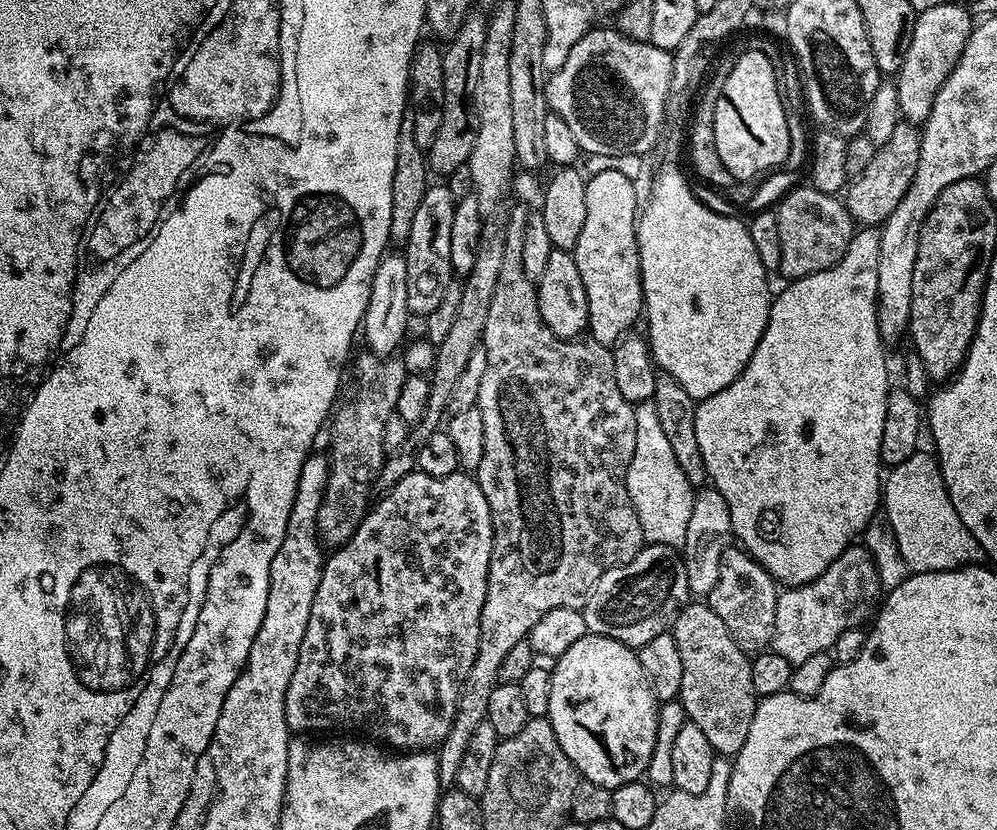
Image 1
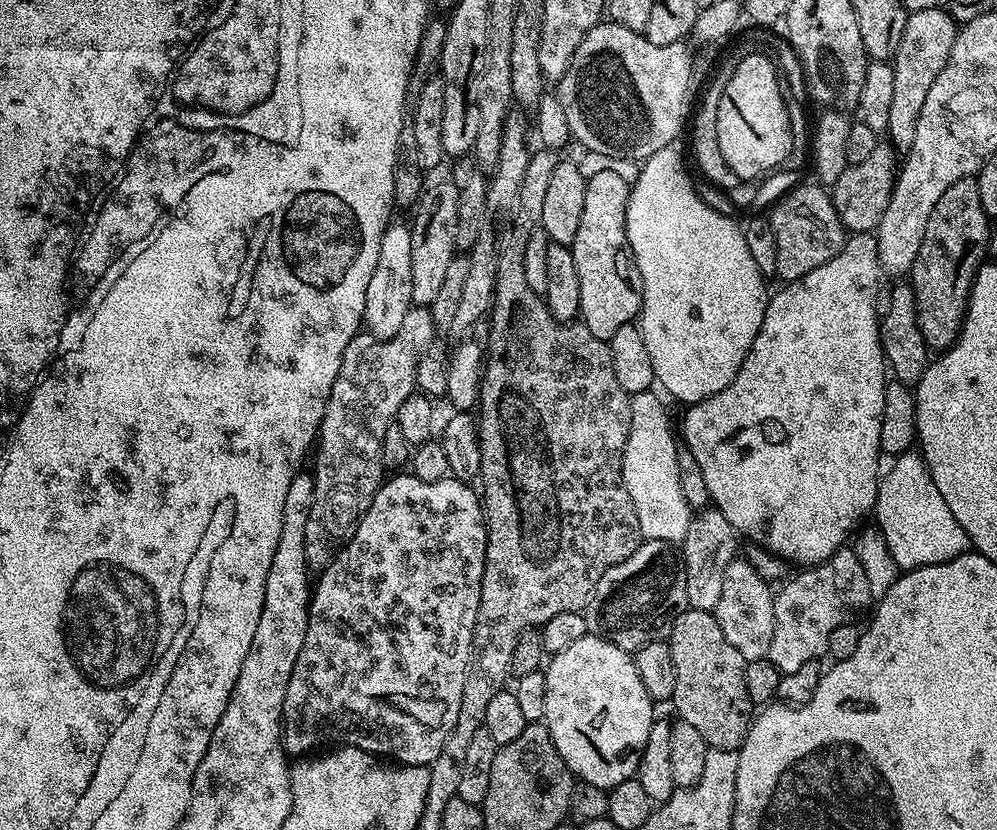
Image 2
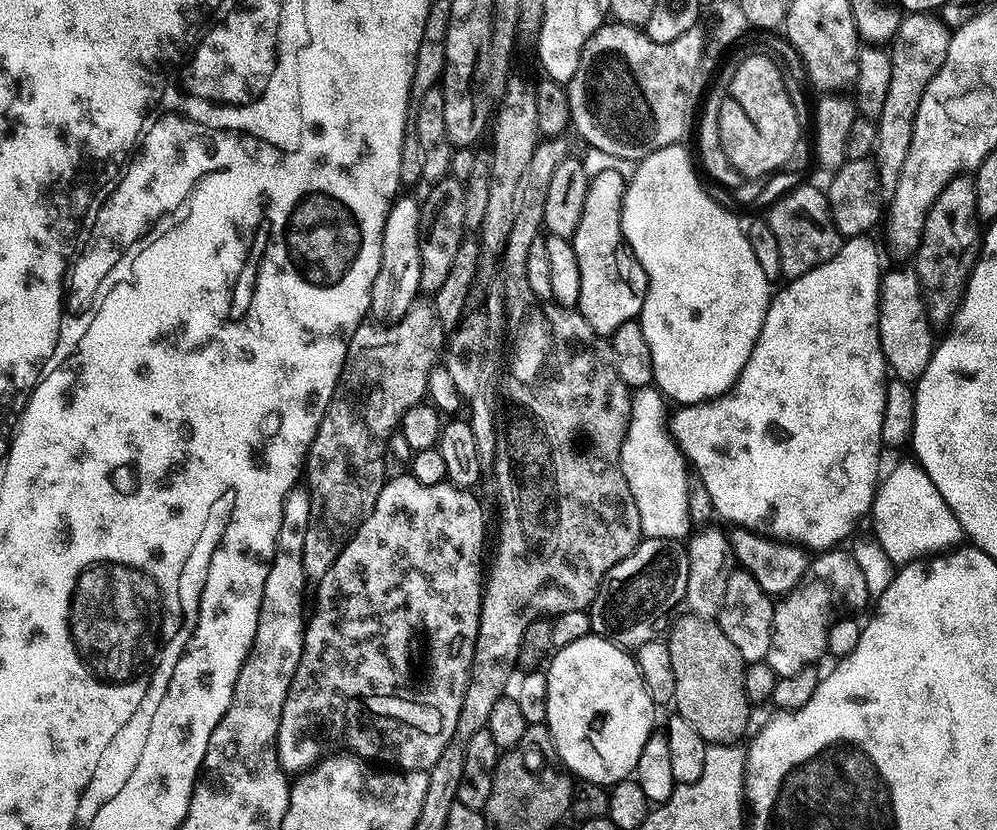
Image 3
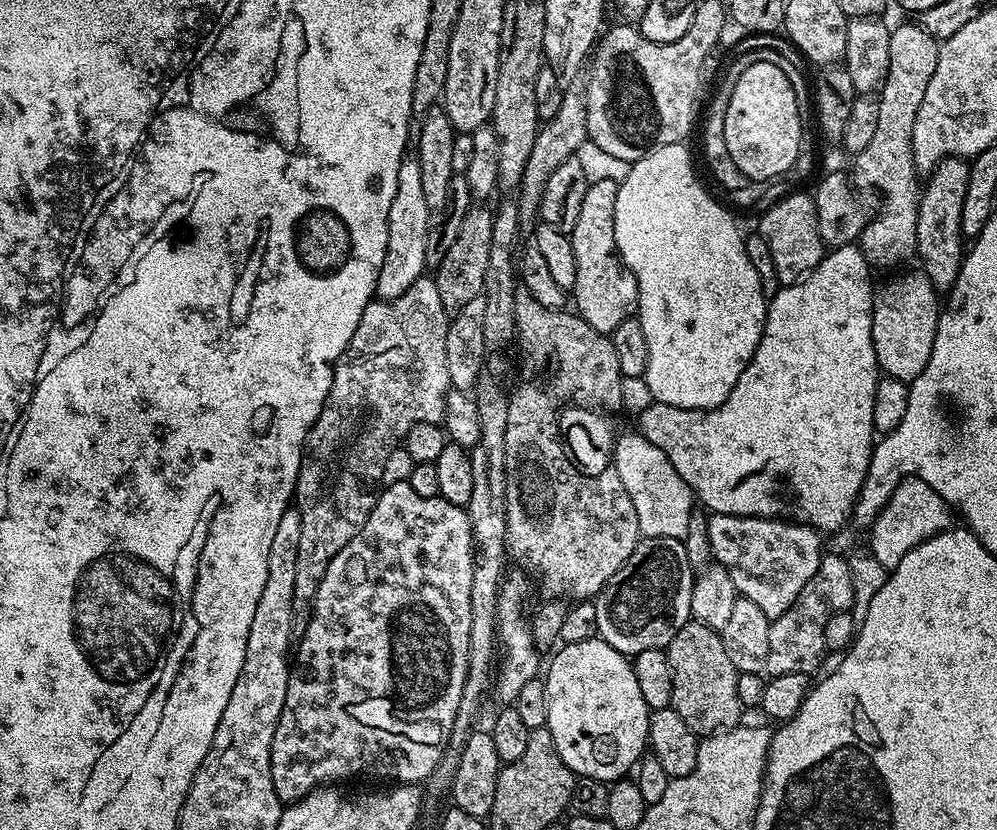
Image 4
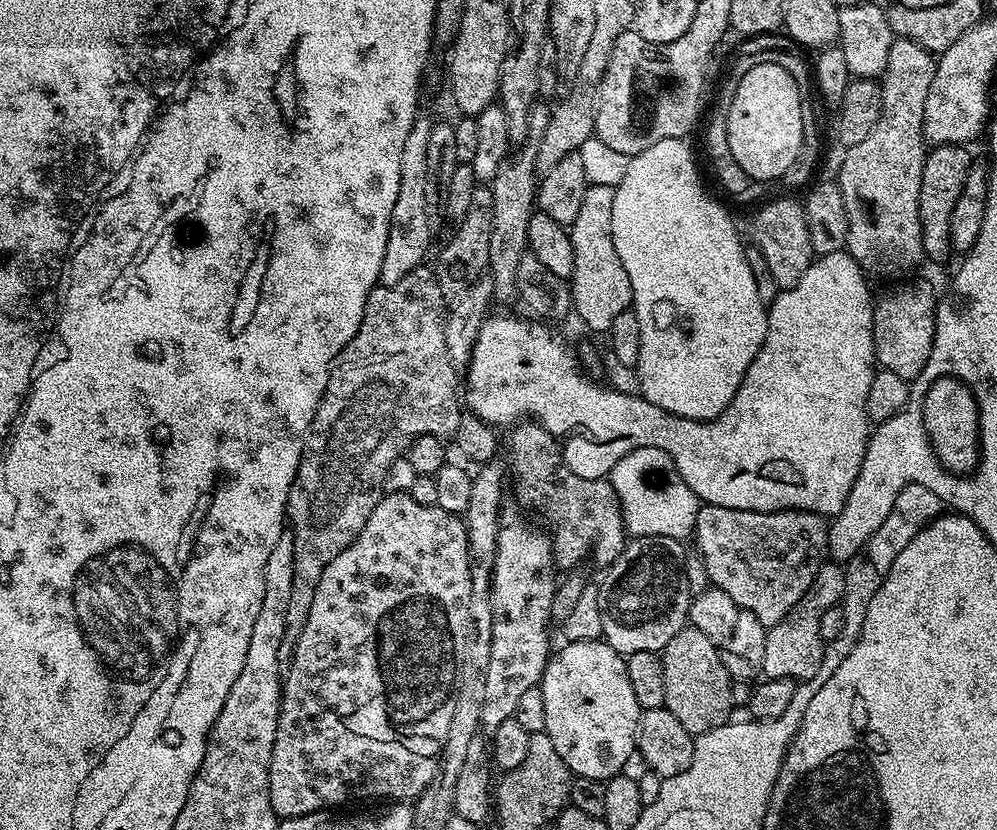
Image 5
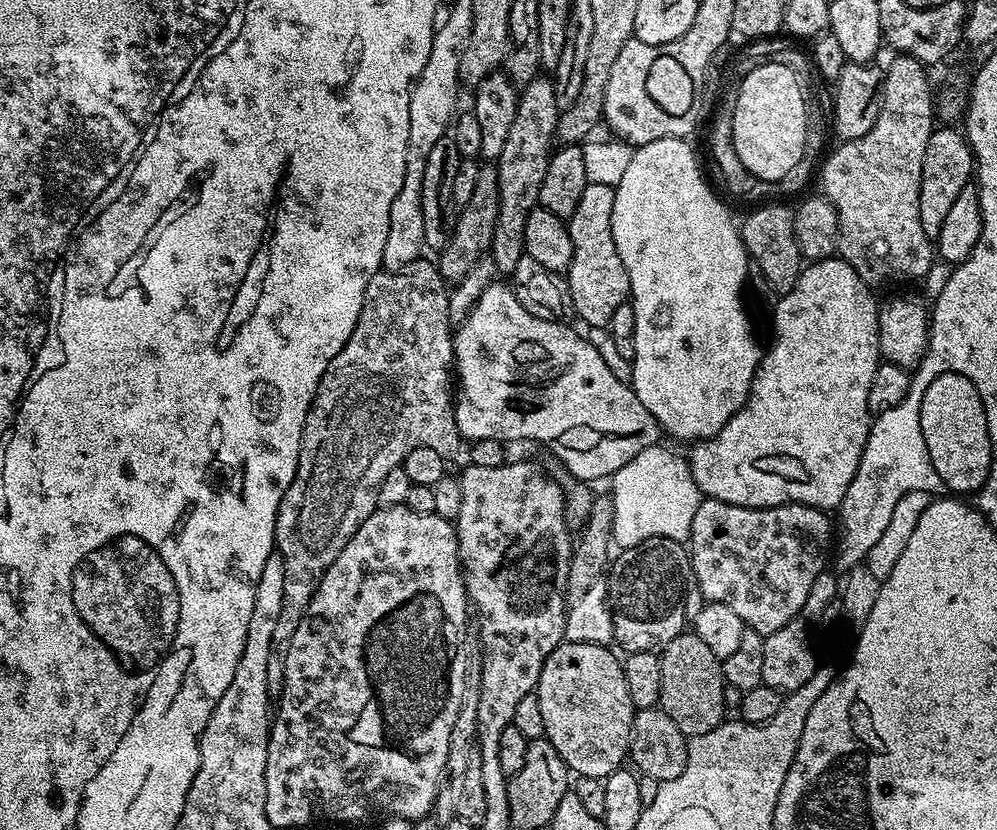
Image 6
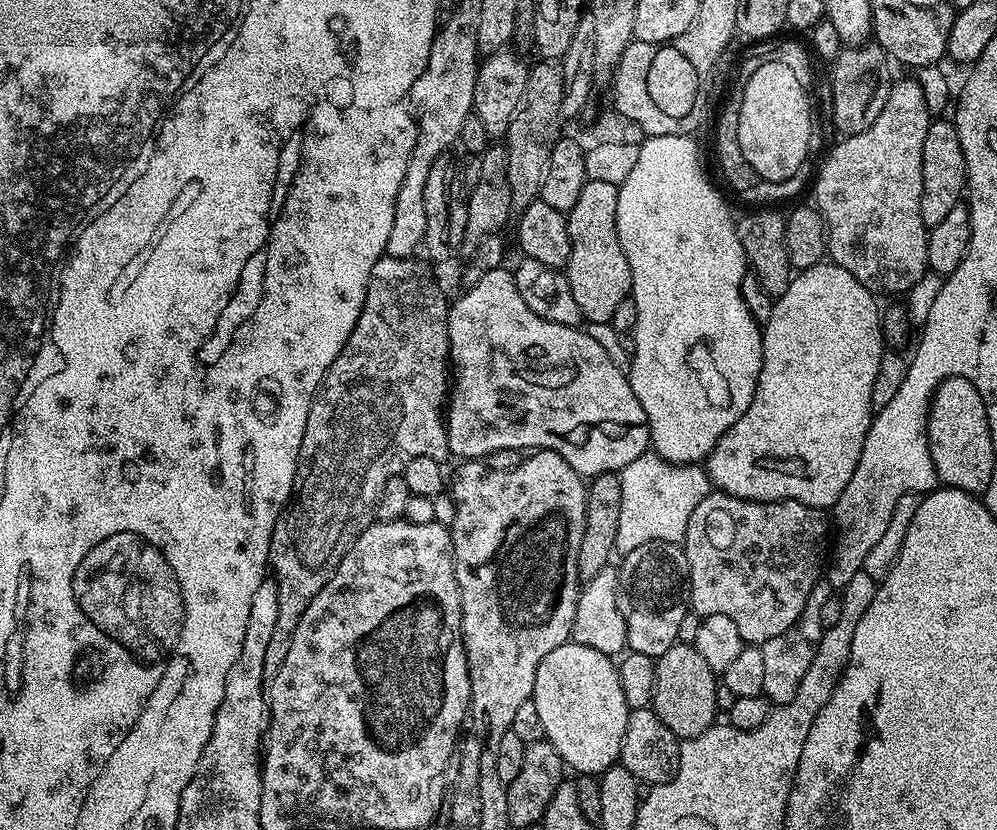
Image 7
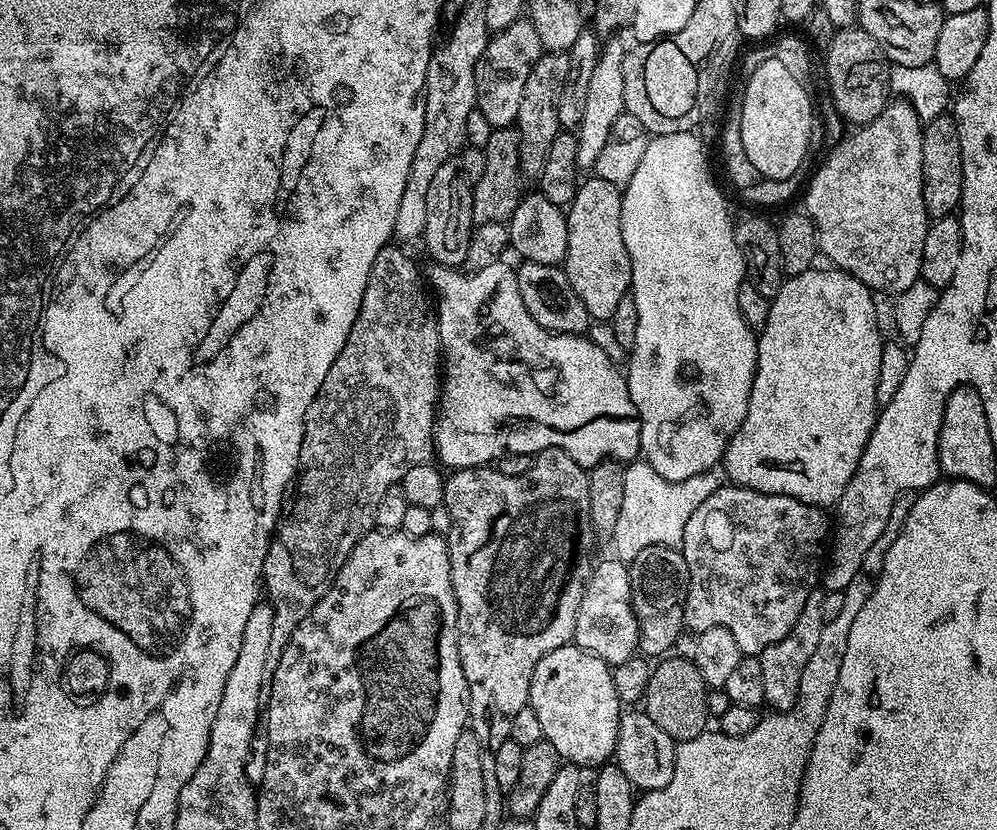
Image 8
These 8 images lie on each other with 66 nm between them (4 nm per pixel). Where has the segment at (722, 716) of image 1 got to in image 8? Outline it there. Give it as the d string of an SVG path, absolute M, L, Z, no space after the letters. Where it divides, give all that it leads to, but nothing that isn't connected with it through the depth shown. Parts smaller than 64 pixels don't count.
M676 655L661 659L653 667L642 701L642 710L647 716L654 718L656 725L662 726L662 730L666 730L672 740L679 742L698 738L709 727L710 717L706 710L706 694L709 687L691 659L684 657L683 660Z

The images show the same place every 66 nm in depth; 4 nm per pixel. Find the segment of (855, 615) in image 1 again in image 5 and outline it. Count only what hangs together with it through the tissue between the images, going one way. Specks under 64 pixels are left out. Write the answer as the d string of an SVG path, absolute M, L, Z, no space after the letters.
M826 562L818 570L810 590L777 624L771 625L766 632L765 657L760 672L767 679L786 678L803 682L812 680L818 674L818 666L822 666L824 657L824 641L818 634L818 622L822 622L822 614L830 610L830 606L840 604L844 599L844 573L835 563Z

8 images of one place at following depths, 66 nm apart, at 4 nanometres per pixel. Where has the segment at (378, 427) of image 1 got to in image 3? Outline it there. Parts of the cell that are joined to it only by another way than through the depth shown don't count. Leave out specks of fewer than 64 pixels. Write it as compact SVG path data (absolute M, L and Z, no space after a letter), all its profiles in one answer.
M417 302L406 310L403 317L391 322L365 322L354 330L348 343L348 353L342 366L342 374L336 383L330 406L316 431L312 445L308 447L308 459L304 461L303 479L306 481L310 500L310 526L306 526L306 546L302 554L304 578L318 582L326 578L326 570L334 566L338 554L360 523L374 510L378 494L382 490L384 473L384 447L388 439L399 429L408 410L421 403L428 395L428 379L437 367L444 351L446 330L436 313L435 303Z

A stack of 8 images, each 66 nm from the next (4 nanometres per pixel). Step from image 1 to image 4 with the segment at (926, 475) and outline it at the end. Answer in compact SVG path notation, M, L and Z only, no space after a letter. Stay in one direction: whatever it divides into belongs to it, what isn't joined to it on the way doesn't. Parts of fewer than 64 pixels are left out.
M915 478L902 481L894 494L886 502L886 506L878 513L870 529L872 545L870 551L878 562L886 569L893 569L902 562L902 558L914 546L926 542L930 537L937 536L953 523L954 516L948 503L926 482Z

